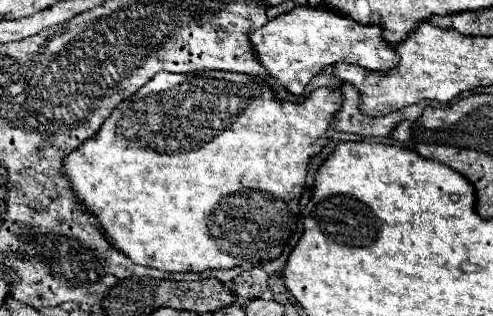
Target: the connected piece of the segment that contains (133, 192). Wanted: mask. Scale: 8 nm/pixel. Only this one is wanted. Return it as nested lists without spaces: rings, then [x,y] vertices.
[[[200,71],[200,73],[180,73],[180,75],[158,73],[144,87],[140,87],[138,93],[122,101],[112,111],[112,115],[106,119],[106,123],[100,127],[94,139],[88,139],[78,151],[70,153],[64,159],[64,173],[68,175],[68,181],[72,183],[78,199],[92,215],[98,217],[104,231],[112,237],[114,245],[138,265],[146,265],[146,267],[154,267],[170,273],[188,273],[188,271],[200,273],[204,269],[232,269],[242,265],[242,259],[244,259],[244,265],[258,265],[260,261],[264,263],[280,257],[292,231],[296,229],[296,221],[300,217],[298,205],[306,183],[306,169],[310,165],[310,159],[316,153],[320,153],[322,137],[326,141],[330,131],[330,121],[340,109],[342,109],[342,93],[338,87],[322,87],[312,91],[308,99],[304,99],[302,103],[290,103],[290,101],[278,99],[274,89],[268,87],[264,79],[250,77],[244,73],[230,73],[230,71]]]

